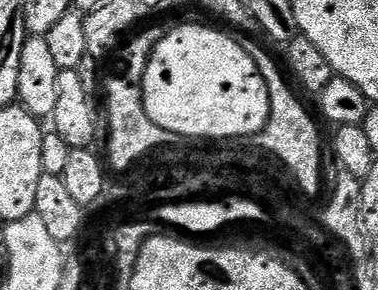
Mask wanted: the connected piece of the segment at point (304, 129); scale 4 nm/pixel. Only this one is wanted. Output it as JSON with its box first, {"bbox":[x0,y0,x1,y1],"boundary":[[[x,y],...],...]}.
{"bbox":[257,61,322,190],"boundary":[[[259,61],[257,63],[259,75],[268,86],[269,92],[269,120],[264,130],[259,132],[262,144],[276,150],[290,162],[290,166],[300,176],[306,190],[316,188],[316,179],[322,176],[322,146],[320,132],[305,106],[299,98],[288,88],[283,76],[272,62]]]}

